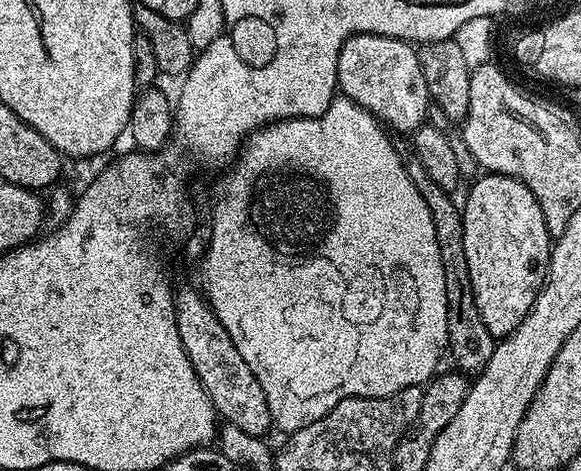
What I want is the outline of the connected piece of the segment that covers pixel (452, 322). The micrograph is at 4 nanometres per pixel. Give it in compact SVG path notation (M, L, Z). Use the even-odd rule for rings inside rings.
M399 137L393 141L395 151L403 160L406 174L414 181L422 200L426 201L430 209L431 220L434 222L435 239L438 241L439 255L442 259L442 268L445 273L446 302L447 302L447 340L448 352L462 374L475 376L484 370L490 362L490 356L496 347L496 339L482 321L478 311L473 284L470 283L470 268L466 264L464 220L461 207L452 200L453 195L439 187L430 177L430 172L422 165L422 160L416 154L413 143L407 137Z

